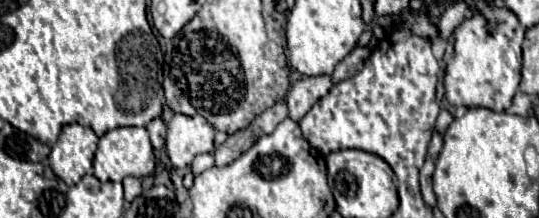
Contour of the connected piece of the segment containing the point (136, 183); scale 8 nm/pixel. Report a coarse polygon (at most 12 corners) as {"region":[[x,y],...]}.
{"region":[[125,177],[127,201],[141,195],[141,179]]}

